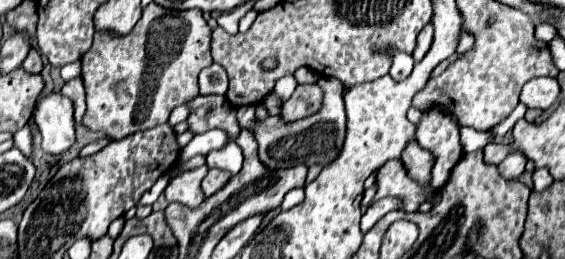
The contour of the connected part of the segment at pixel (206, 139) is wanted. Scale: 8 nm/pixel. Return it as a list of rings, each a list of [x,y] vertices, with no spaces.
[[[208,130],[208,132],[196,134],[196,136],[192,138],[192,142],[189,142],[182,149],[180,160],[176,163],[174,168],[178,168],[182,163],[197,154],[206,156],[208,152],[222,148],[226,142],[228,142],[228,138],[226,138],[226,134],[224,134],[222,130]]]

